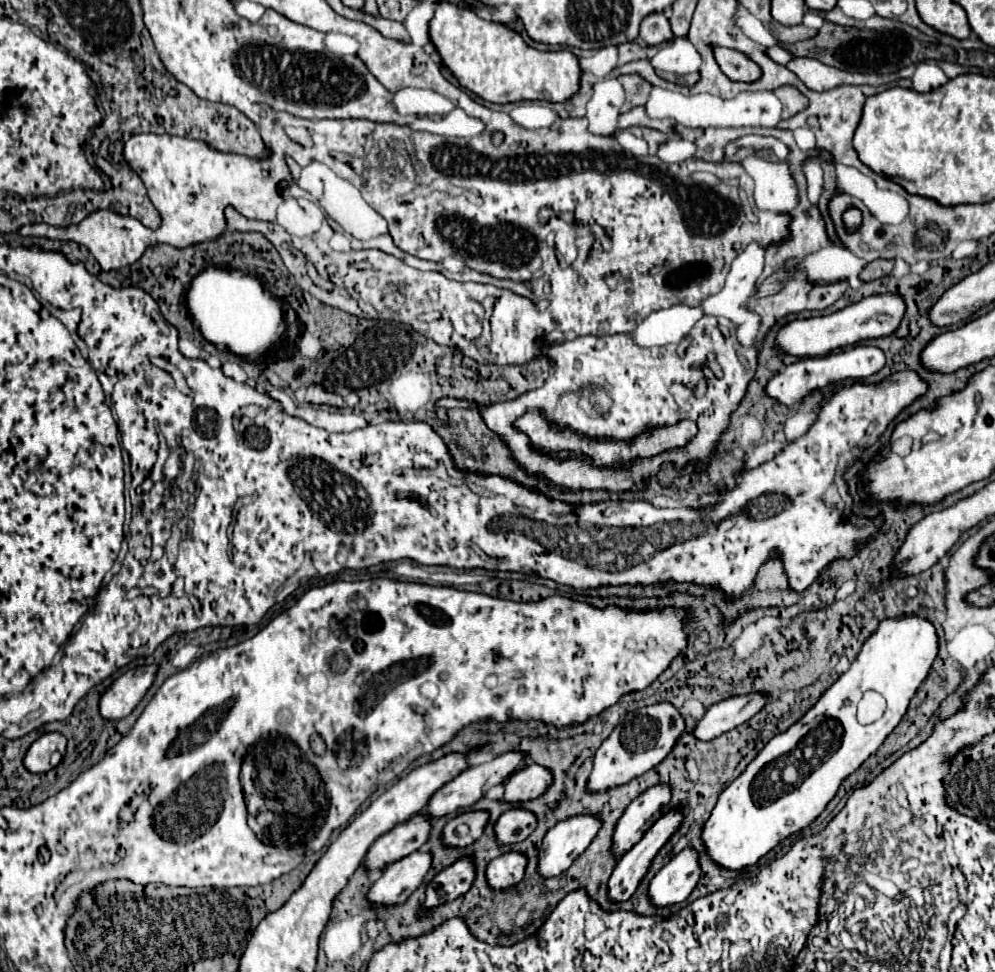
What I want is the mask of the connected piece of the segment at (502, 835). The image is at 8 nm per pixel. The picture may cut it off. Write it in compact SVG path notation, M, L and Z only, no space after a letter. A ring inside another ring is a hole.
M517 807L505 811L499 817L495 825L495 835L501 845L513 845L527 839L535 827L537 827L537 817L533 815L533 811Z

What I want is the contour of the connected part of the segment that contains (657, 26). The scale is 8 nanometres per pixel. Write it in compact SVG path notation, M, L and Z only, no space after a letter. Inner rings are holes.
M651 13L641 21L641 39L647 45L661 45L673 37L669 29L669 19L663 13Z

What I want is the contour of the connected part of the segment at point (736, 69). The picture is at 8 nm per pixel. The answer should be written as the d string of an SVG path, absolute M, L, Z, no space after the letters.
M713 47L715 51L715 59L721 67L721 71L733 79L733 81L755 81L761 75L761 69L757 63L753 63L749 57L745 57L739 51L733 49L725 49L725 47Z

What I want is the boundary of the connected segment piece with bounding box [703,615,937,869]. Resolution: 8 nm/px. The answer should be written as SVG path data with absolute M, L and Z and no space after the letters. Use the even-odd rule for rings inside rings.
M905 615L881 621L879 629L861 647L849 671L845 671L789 731L775 735L757 759L721 793L703 829L703 841L711 859L725 869L755 865L783 839L815 821L835 797L841 781L857 771L899 725L935 657L937 633L927 619ZM865 691L877 691L887 701L883 717L873 725L861 725L855 717L857 703Z

